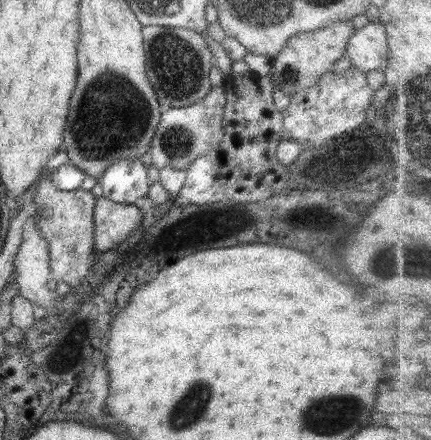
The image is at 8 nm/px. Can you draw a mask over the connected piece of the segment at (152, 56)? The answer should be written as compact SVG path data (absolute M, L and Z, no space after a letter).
M148 25L142 26L142 35L147 57L147 79L156 90L161 105L187 107L209 93L212 89L209 78L212 53L202 34L183 27Z

